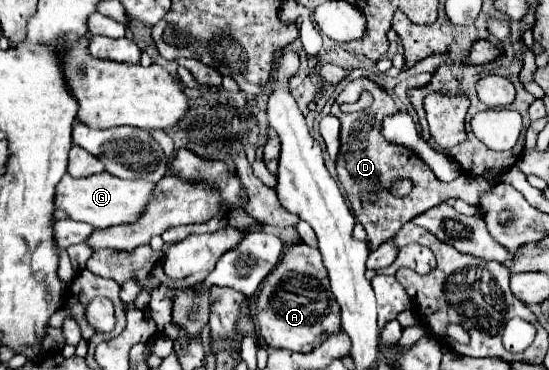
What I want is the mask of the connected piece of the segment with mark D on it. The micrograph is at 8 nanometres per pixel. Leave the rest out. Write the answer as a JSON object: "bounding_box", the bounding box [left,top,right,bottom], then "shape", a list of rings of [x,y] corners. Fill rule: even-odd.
{"bounding_box":[332,77,492,249],"shape":[[[360,77],[358,81],[366,83],[364,87],[370,89],[370,93],[374,97],[374,105],[370,105],[364,111],[356,111],[356,113],[342,113],[338,109],[338,105],[334,105],[332,113],[342,123],[342,129],[340,129],[342,147],[340,147],[340,155],[338,155],[338,163],[336,163],[338,179],[348,195],[350,207],[356,215],[356,221],[360,221],[368,233],[366,241],[368,241],[370,249],[376,249],[384,241],[392,239],[398,233],[398,229],[404,223],[408,223],[410,219],[414,219],[416,215],[420,215],[420,213],[428,211],[430,207],[436,207],[448,199],[462,199],[470,205],[478,205],[482,191],[490,191],[492,183],[486,181],[484,177],[470,177],[470,175],[460,175],[454,181],[444,183],[434,175],[434,171],[414,151],[384,141],[384,137],[380,135],[380,125],[386,115],[392,115],[398,111],[396,103],[372,79]],[[400,177],[412,179],[412,183],[414,183],[412,193],[406,197],[394,197],[388,193],[392,181],[400,179]]]}

